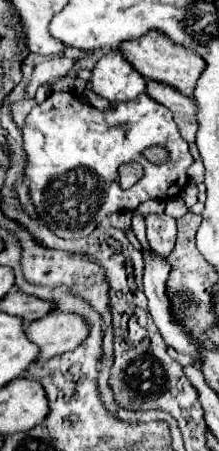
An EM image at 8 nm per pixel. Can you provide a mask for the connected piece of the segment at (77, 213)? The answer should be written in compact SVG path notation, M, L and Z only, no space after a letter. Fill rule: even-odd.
M52 93L44 103L36 105L24 125L22 125L22 145L26 151L26 165L24 175L30 181L30 199L46 223L46 227L62 237L62 239L80 239L88 237L96 225L106 219L110 213L116 211L134 211L138 203L150 199L168 201L182 193L186 185L186 169L194 161L186 141L180 137L180 131L172 119L172 113L150 99L146 93L136 97L130 103L114 103L114 109L108 113L98 111L96 107L84 105L76 93ZM146 147L164 147L168 151L166 163L148 163L144 157ZM128 161L138 161L144 165L144 177L134 183L130 189L122 189L118 183L118 167Z

